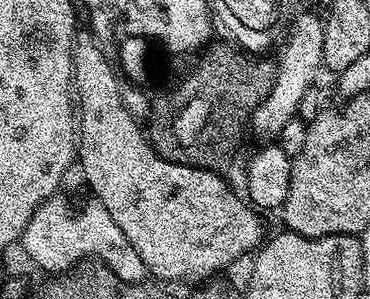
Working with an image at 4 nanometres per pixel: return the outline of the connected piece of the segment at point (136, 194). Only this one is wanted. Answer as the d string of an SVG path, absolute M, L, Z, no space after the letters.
M89 29L77 31L72 50L73 85L79 114L77 153L93 197L106 206L111 218L146 263L149 275L155 279L194 282L225 271L237 258L249 255L261 245L261 215L242 196L240 198L219 173L180 164L153 150L139 121L122 103L118 91L120 78L110 61Z

